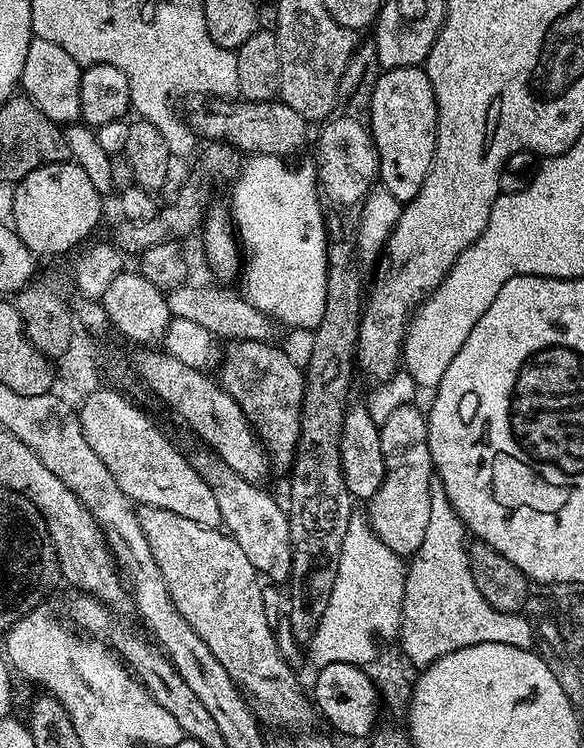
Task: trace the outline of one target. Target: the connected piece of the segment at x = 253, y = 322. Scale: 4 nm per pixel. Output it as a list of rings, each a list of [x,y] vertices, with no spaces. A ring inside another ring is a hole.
[[[185,282],[167,293],[168,306],[172,316],[186,318],[190,322],[198,322],[198,326],[206,326],[218,338],[226,342],[237,340],[271,341],[274,321],[271,316],[262,314],[249,300],[244,299],[239,291],[231,292],[231,287],[212,284],[192,284]]]

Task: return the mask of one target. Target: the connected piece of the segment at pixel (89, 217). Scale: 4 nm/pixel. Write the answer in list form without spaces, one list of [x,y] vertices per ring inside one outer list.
[[[47,164],[26,174],[26,178],[15,185],[15,189],[10,224],[24,245],[37,257],[56,256],[60,248],[64,252],[70,251],[76,240],[84,239],[100,224],[102,194],[94,190],[94,182],[90,182],[80,164]]]

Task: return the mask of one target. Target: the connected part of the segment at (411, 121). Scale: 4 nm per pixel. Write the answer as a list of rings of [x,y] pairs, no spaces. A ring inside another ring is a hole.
[[[423,67],[389,68],[381,71],[372,95],[372,137],[380,163],[379,183],[384,183],[383,191],[389,192],[396,200],[407,202],[414,198],[414,194],[418,194],[418,190],[422,190],[422,182],[426,182],[426,174],[434,162],[437,122],[434,86],[430,86],[430,78]]]

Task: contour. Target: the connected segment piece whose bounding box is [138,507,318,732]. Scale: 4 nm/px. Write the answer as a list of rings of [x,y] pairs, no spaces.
[[[141,507],[138,515],[146,542],[150,542],[150,554],[154,554],[154,562],[158,562],[158,570],[178,614],[182,614],[194,634],[210,646],[210,654],[222,662],[237,688],[262,716],[264,711],[265,721],[277,720],[292,732],[299,728],[311,729],[308,727],[318,720],[318,713],[305,689],[304,692],[300,689],[291,666],[284,664],[280,657],[280,648],[264,609],[261,581],[242,546],[238,546],[227,531],[190,522],[190,518],[168,510]]]

